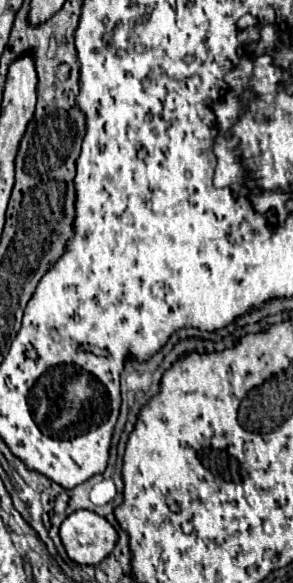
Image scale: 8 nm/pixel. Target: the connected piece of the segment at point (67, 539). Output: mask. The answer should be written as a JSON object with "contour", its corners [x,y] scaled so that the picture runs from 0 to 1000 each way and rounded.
{"contour":[[[259,875],[205,899],[205,923],[239,961],[328,971],[382,947],[403,916],[389,902],[328,878]]]}

